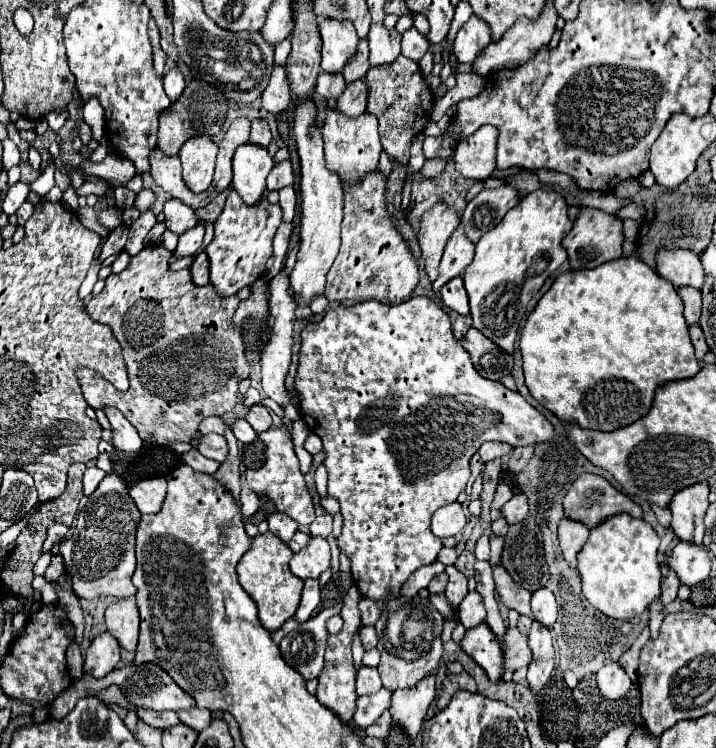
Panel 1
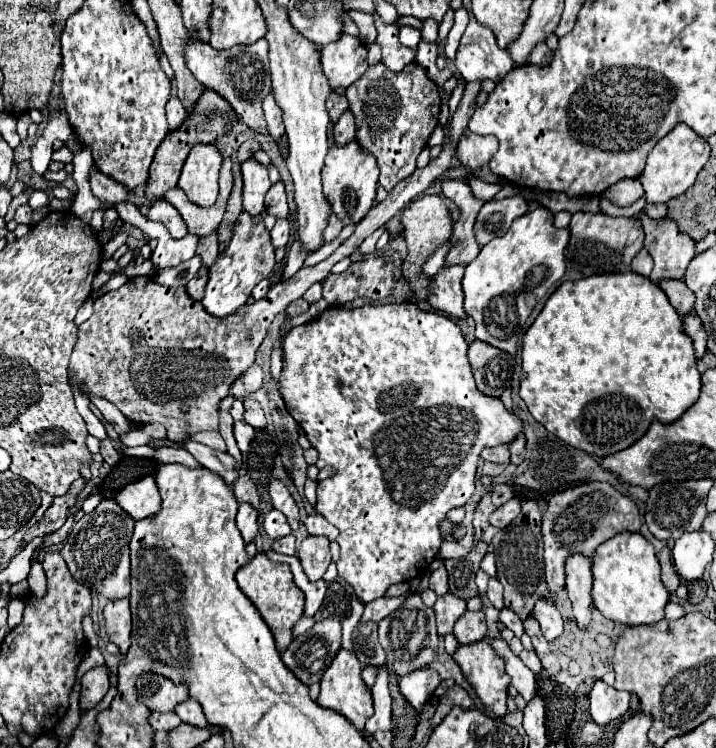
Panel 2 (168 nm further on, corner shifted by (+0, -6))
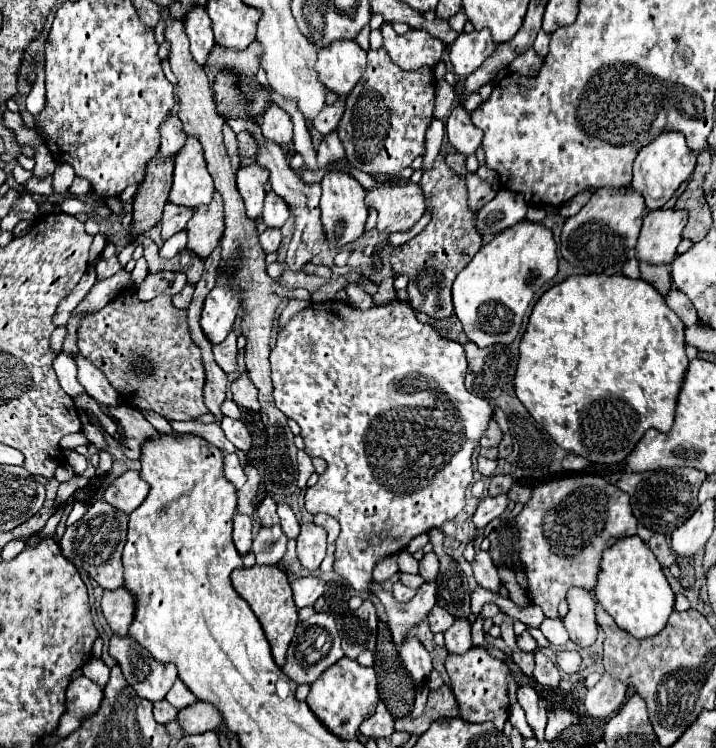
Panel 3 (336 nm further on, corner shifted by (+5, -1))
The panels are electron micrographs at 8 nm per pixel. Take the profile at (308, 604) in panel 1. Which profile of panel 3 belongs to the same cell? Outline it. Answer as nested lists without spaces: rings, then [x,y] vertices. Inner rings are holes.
[[[290,575],[290,585],[292,585],[292,591],[294,591],[294,603],[296,607],[306,607],[306,605],[314,605],[316,599],[324,593],[324,581],[314,577],[314,575],[308,575],[308,577],[298,577],[294,579]]]

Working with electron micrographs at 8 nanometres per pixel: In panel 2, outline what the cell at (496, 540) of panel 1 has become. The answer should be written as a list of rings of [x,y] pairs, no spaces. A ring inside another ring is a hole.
[[[496,577],[489,579],[486,595],[491,604],[499,610],[504,607],[503,590],[502,584]]]

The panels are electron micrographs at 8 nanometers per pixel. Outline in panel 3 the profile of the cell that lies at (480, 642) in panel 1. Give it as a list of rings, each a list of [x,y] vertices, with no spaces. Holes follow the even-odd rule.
[[[472,647],[462,655],[448,655],[446,671],[450,677],[450,689],[458,703],[458,717],[464,717],[470,723],[494,723],[498,731],[504,729],[504,723],[510,715],[510,701],[508,701],[508,665],[500,659],[488,655],[484,647]]]

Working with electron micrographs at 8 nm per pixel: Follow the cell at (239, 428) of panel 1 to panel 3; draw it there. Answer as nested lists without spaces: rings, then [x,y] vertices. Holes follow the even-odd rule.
[[[224,417],[220,427],[224,429],[226,437],[242,451],[248,451],[250,449],[250,433],[246,429],[246,425],[242,421],[236,421],[236,419],[230,419],[230,417]]]

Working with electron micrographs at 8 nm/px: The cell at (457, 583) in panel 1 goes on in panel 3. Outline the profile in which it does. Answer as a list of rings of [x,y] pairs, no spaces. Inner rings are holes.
[[[434,605],[434,609],[430,609],[428,613],[428,623],[432,633],[444,633],[454,623],[454,617],[440,605]]]

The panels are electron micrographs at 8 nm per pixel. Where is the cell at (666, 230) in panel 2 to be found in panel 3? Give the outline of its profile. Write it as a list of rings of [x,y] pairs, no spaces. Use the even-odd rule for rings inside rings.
[[[680,209],[648,211],[636,245],[638,259],[648,263],[672,263],[686,221],[688,213]]]

